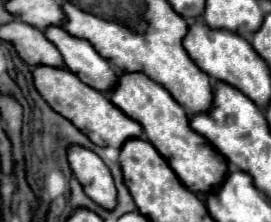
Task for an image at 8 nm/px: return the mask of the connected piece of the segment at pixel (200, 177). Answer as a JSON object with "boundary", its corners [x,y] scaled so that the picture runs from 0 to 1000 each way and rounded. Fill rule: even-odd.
{"boundary":[[[435,329],[435,374],[399,410],[406,455],[450,491],[480,536],[509,545],[539,599],[539,626],[590,680],[590,698],[620,725],[635,770],[649,770],[657,806],[701,851],[768,869],[782,842],[812,833],[827,815],[827,788],[841,770],[834,716],[782,671],[782,653],[701,581],[694,518],[672,473],[642,455],[642,437],[576,365],[539,347],[531,329]]]}

